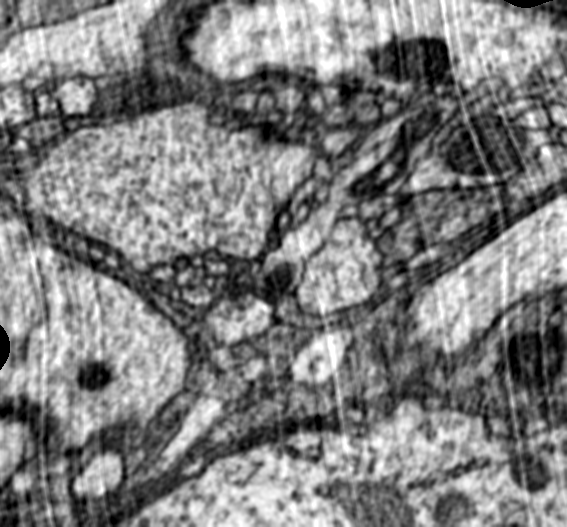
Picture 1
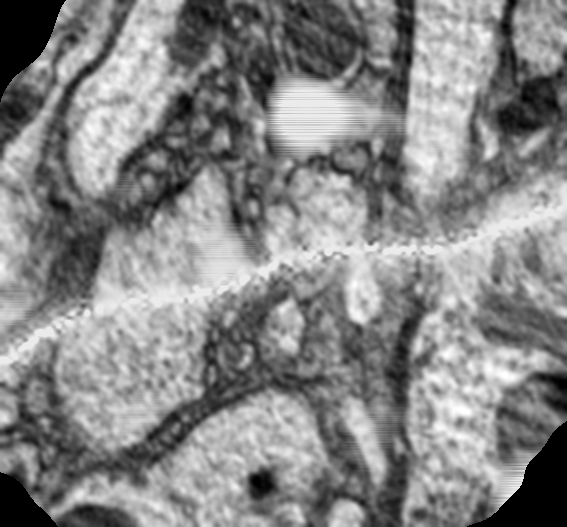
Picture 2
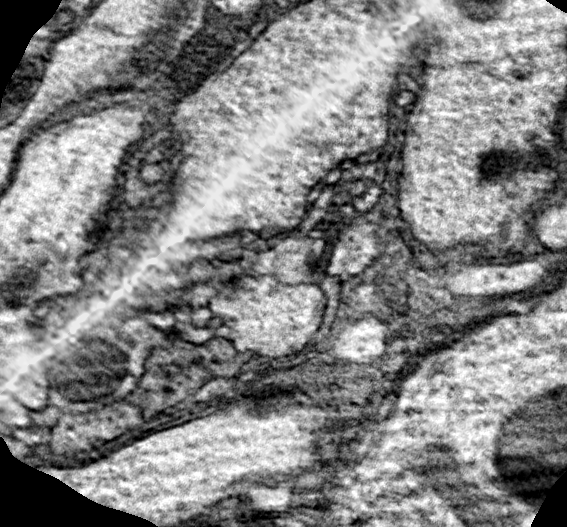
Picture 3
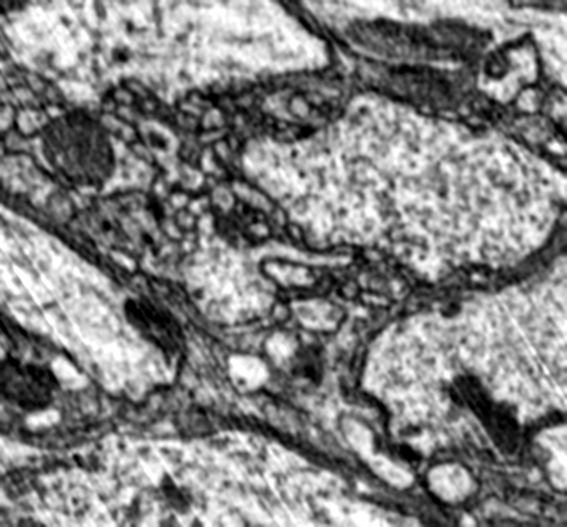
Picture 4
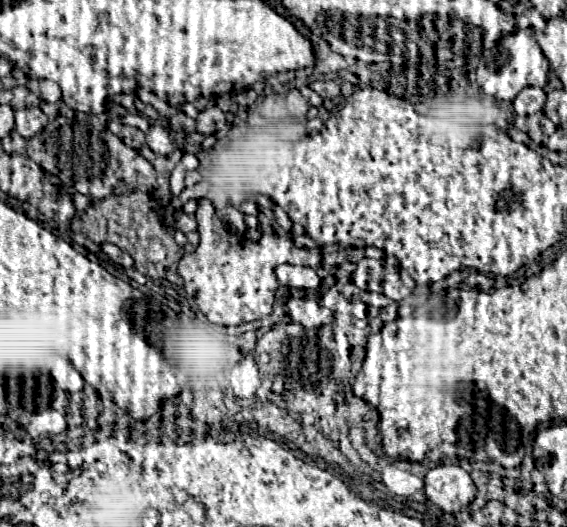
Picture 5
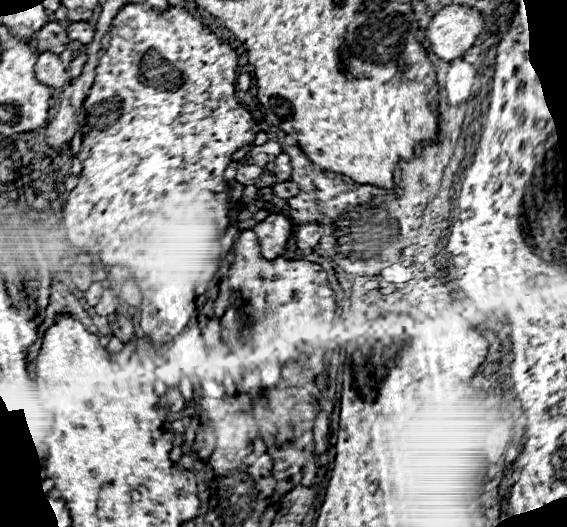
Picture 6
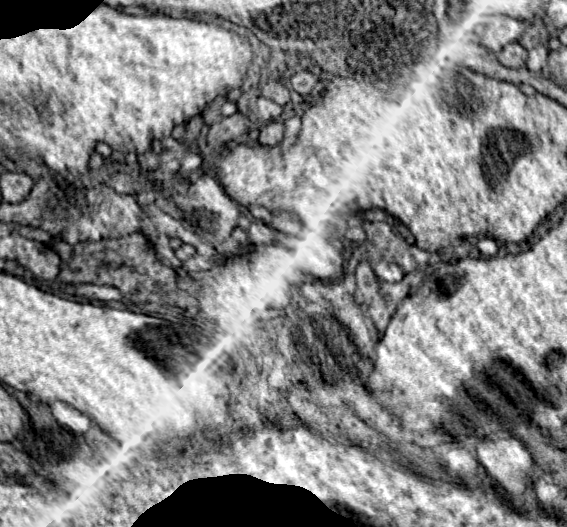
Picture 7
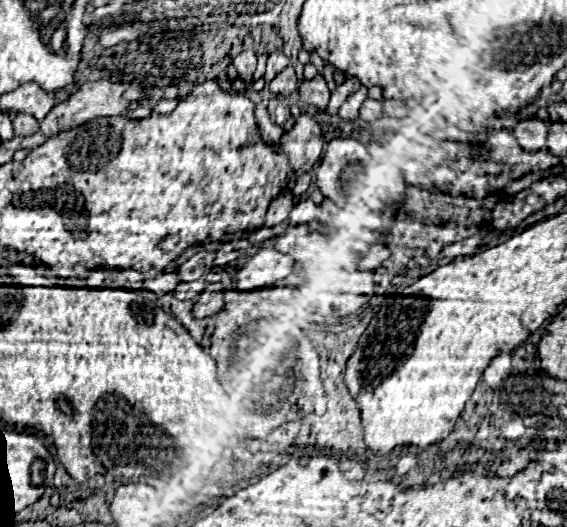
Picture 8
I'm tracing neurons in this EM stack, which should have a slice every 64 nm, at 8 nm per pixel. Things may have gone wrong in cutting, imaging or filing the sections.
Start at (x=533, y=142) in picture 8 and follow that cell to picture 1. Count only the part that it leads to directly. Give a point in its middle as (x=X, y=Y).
(x=534, y=118)

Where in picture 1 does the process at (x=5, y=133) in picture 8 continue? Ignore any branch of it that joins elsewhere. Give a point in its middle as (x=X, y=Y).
(x=19, y=147)

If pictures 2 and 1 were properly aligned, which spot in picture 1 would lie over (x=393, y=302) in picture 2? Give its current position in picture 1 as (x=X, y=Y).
(x=332, y=396)

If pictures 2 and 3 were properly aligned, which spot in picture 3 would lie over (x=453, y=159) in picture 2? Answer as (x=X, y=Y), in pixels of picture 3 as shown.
(x=271, y=458)

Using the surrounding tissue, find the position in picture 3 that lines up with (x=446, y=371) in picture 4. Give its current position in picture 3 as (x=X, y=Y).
(x=469, y=175)

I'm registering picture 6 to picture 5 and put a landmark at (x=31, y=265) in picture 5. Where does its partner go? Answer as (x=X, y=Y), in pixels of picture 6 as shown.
(x=357, y=511)

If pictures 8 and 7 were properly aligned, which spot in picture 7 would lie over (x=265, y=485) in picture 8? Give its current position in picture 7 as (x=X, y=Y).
(x=328, y=451)

